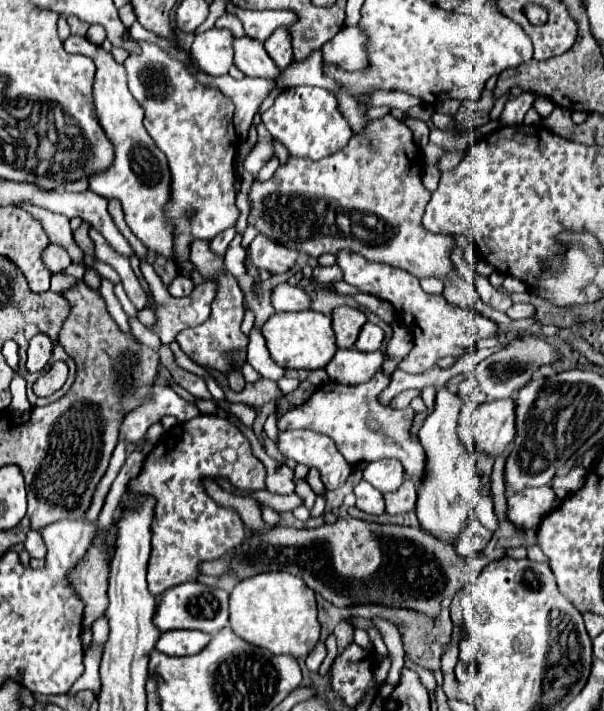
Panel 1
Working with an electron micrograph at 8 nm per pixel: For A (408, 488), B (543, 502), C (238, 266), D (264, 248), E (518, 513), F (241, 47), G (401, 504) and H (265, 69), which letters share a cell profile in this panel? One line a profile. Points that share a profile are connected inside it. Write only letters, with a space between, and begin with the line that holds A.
A G
B E
C
D
F H

